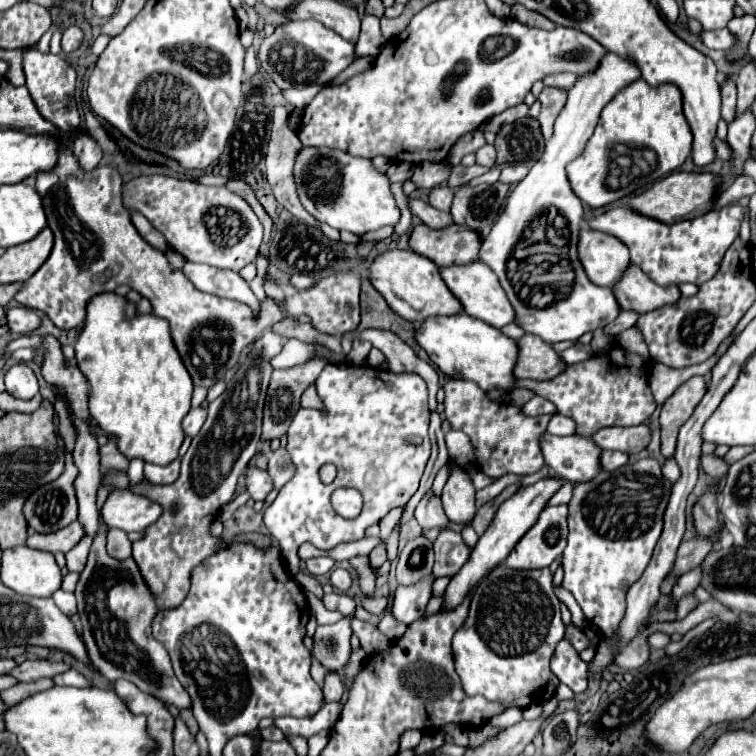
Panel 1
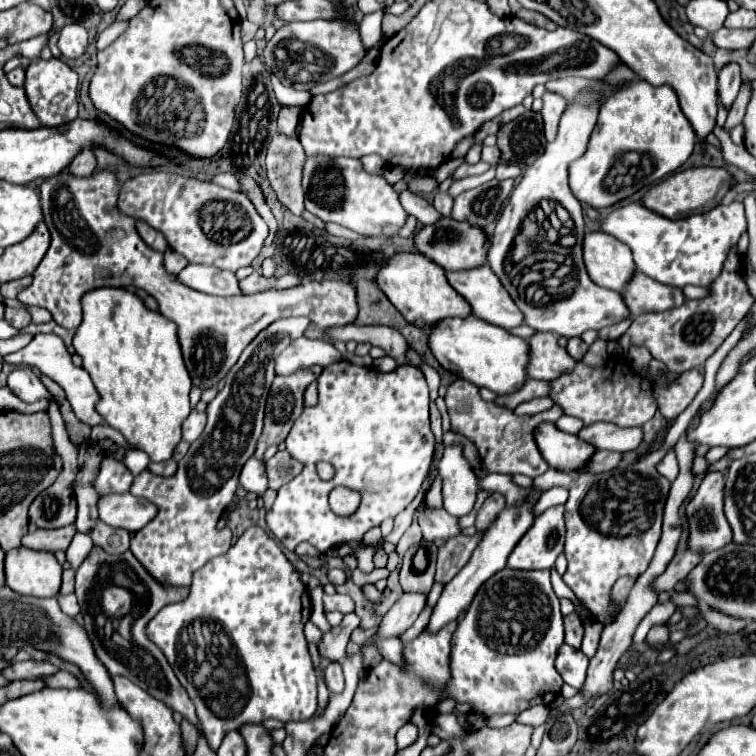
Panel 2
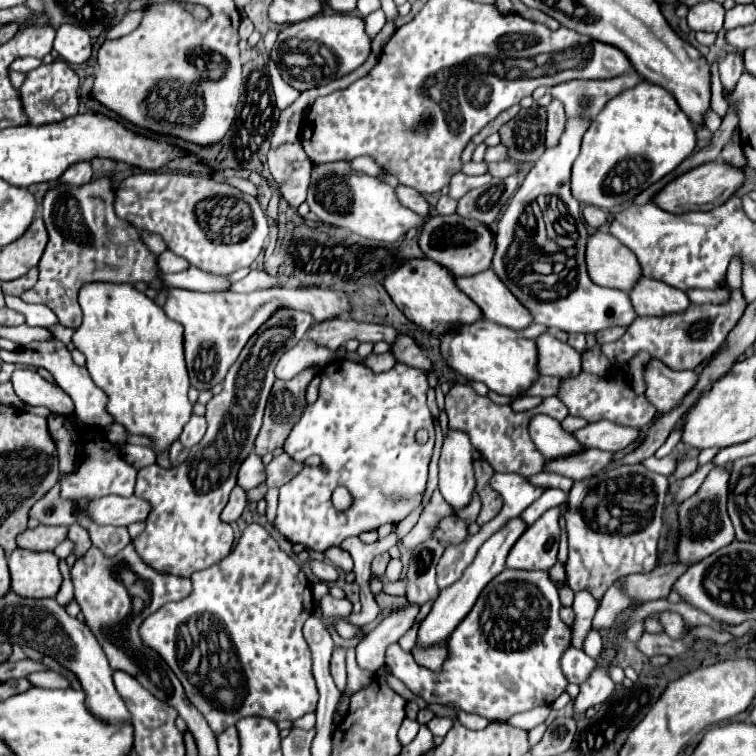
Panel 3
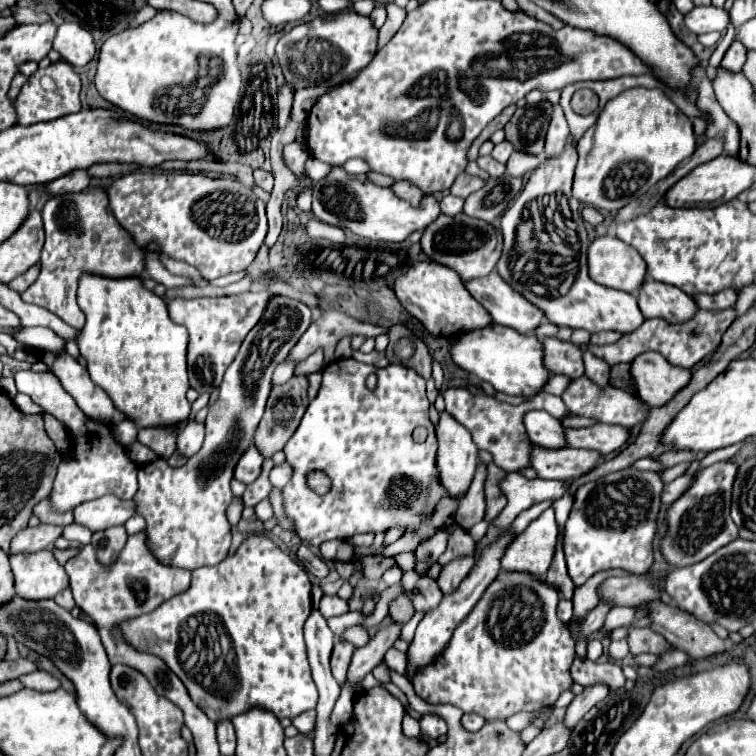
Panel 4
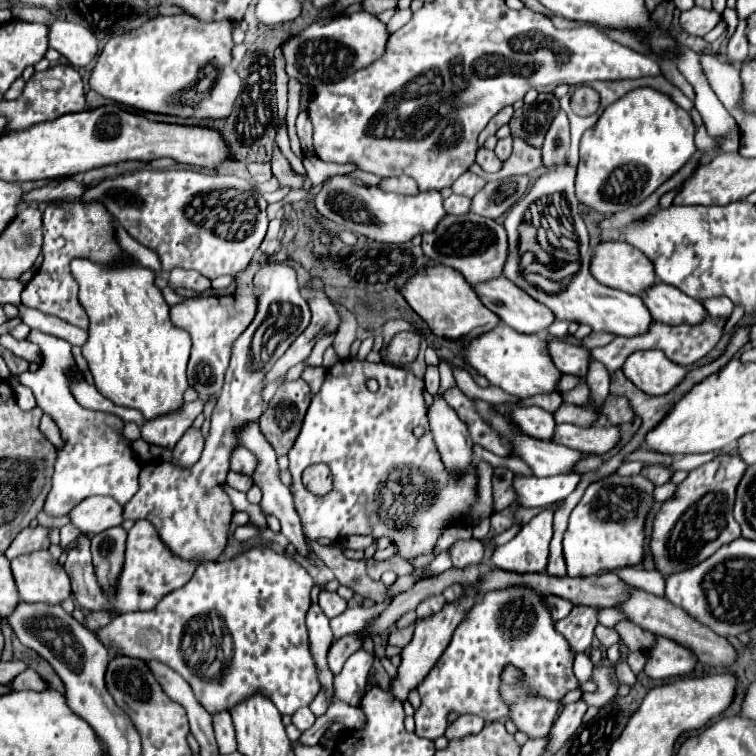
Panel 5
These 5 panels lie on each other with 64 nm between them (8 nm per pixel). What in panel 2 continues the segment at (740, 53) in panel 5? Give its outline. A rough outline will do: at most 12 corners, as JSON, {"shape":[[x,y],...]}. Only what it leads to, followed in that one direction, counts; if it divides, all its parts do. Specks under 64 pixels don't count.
{"shape":[[736,64],[718,72],[718,92],[726,110],[736,100],[742,76]]}

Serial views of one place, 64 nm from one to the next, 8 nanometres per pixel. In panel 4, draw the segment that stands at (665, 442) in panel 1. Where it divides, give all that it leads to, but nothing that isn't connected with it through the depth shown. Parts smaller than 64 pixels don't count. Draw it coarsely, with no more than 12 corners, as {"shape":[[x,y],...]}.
{"shape":[[662,354],[634,358],[630,374],[648,406],[666,406],[692,378]]}

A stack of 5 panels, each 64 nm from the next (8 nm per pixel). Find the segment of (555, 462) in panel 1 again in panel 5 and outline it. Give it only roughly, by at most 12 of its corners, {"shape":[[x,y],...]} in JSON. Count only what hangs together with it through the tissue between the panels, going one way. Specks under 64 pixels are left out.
{"shape":[[508,404],[522,432],[554,440],[556,420],[536,406]]}

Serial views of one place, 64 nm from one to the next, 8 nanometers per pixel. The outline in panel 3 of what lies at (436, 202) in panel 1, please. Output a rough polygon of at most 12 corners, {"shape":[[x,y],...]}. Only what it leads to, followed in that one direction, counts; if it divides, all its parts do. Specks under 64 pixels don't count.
{"shape":[[440,196],[436,204],[438,214],[456,212],[456,200]]}

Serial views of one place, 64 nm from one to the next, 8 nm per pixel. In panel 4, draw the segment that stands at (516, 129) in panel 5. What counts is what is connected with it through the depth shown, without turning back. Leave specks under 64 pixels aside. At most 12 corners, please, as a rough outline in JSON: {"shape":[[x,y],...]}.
{"shape":[[552,104],[526,106],[504,126],[516,150],[542,154]]}

